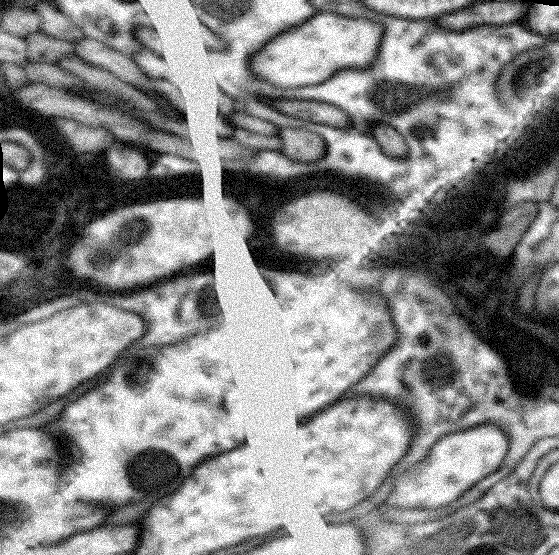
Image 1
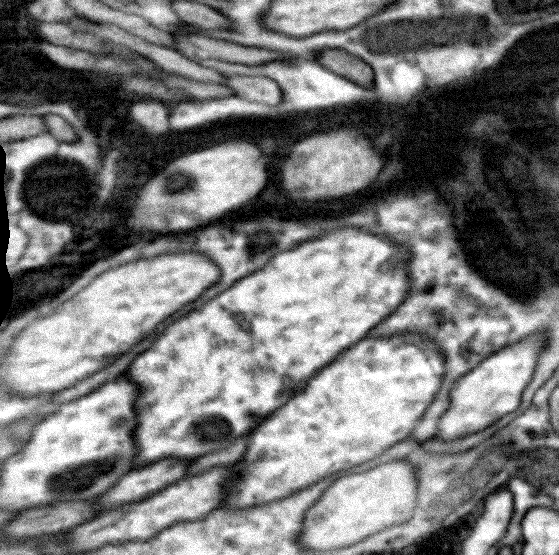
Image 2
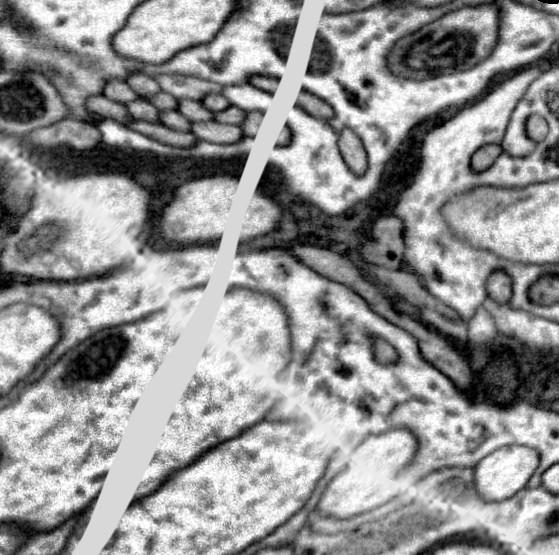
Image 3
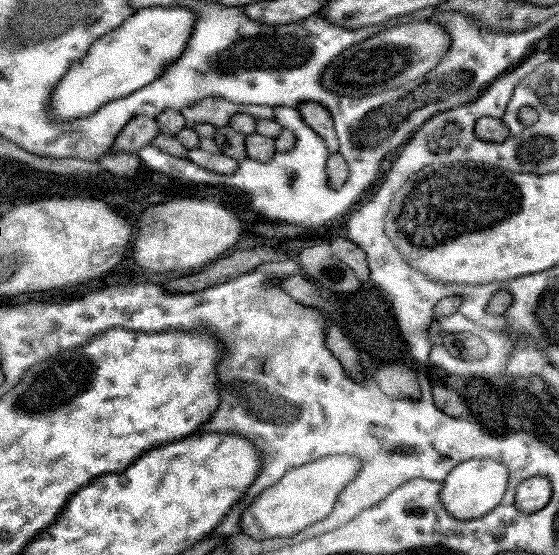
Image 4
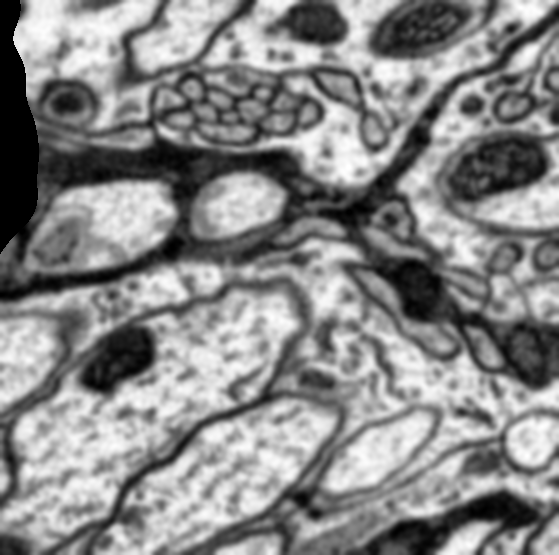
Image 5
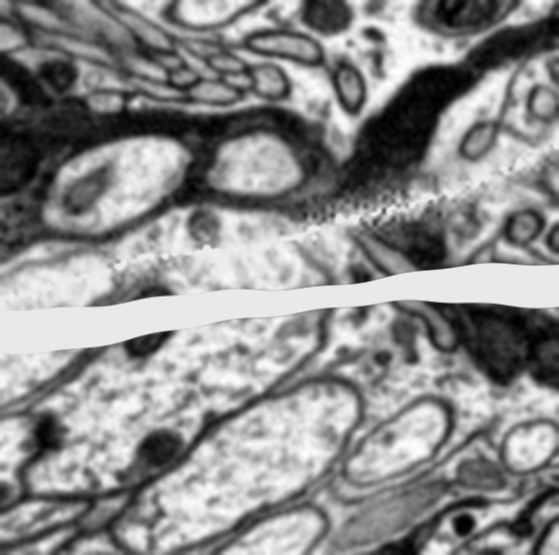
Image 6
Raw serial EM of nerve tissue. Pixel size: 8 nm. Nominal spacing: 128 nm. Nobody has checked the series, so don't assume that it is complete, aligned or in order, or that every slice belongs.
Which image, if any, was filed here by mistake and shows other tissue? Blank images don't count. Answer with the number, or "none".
none

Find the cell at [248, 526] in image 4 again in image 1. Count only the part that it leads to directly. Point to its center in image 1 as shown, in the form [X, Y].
[463, 458]

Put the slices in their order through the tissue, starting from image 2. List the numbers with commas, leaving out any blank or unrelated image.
2, 1, 6, 3, 5, 4

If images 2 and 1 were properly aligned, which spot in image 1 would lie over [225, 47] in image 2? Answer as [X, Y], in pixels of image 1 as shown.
[249, 89]

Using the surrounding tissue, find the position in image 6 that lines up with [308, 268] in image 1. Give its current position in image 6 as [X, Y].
[262, 203]

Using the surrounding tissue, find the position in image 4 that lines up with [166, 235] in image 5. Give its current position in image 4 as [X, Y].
[132, 252]

